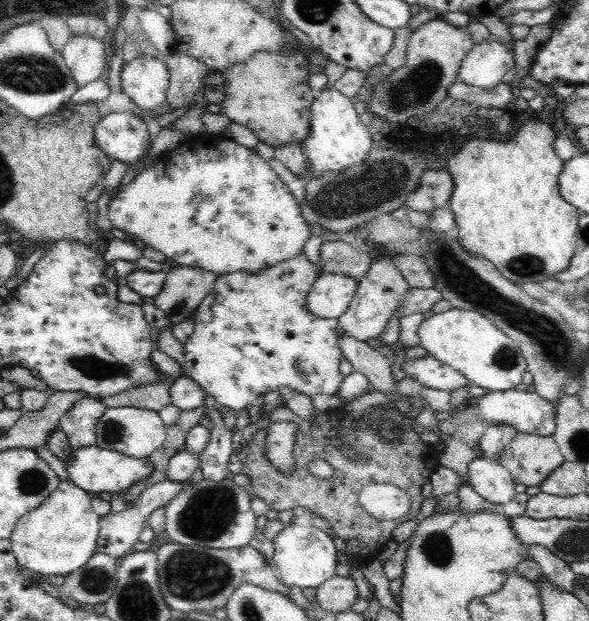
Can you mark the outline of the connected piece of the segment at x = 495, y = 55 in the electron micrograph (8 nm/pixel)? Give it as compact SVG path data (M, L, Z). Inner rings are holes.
M492 34L488 41L475 43L467 56L461 61L457 81L481 88L495 88L503 76L510 69L516 66L514 61L514 51L510 49L512 44L503 45Z

